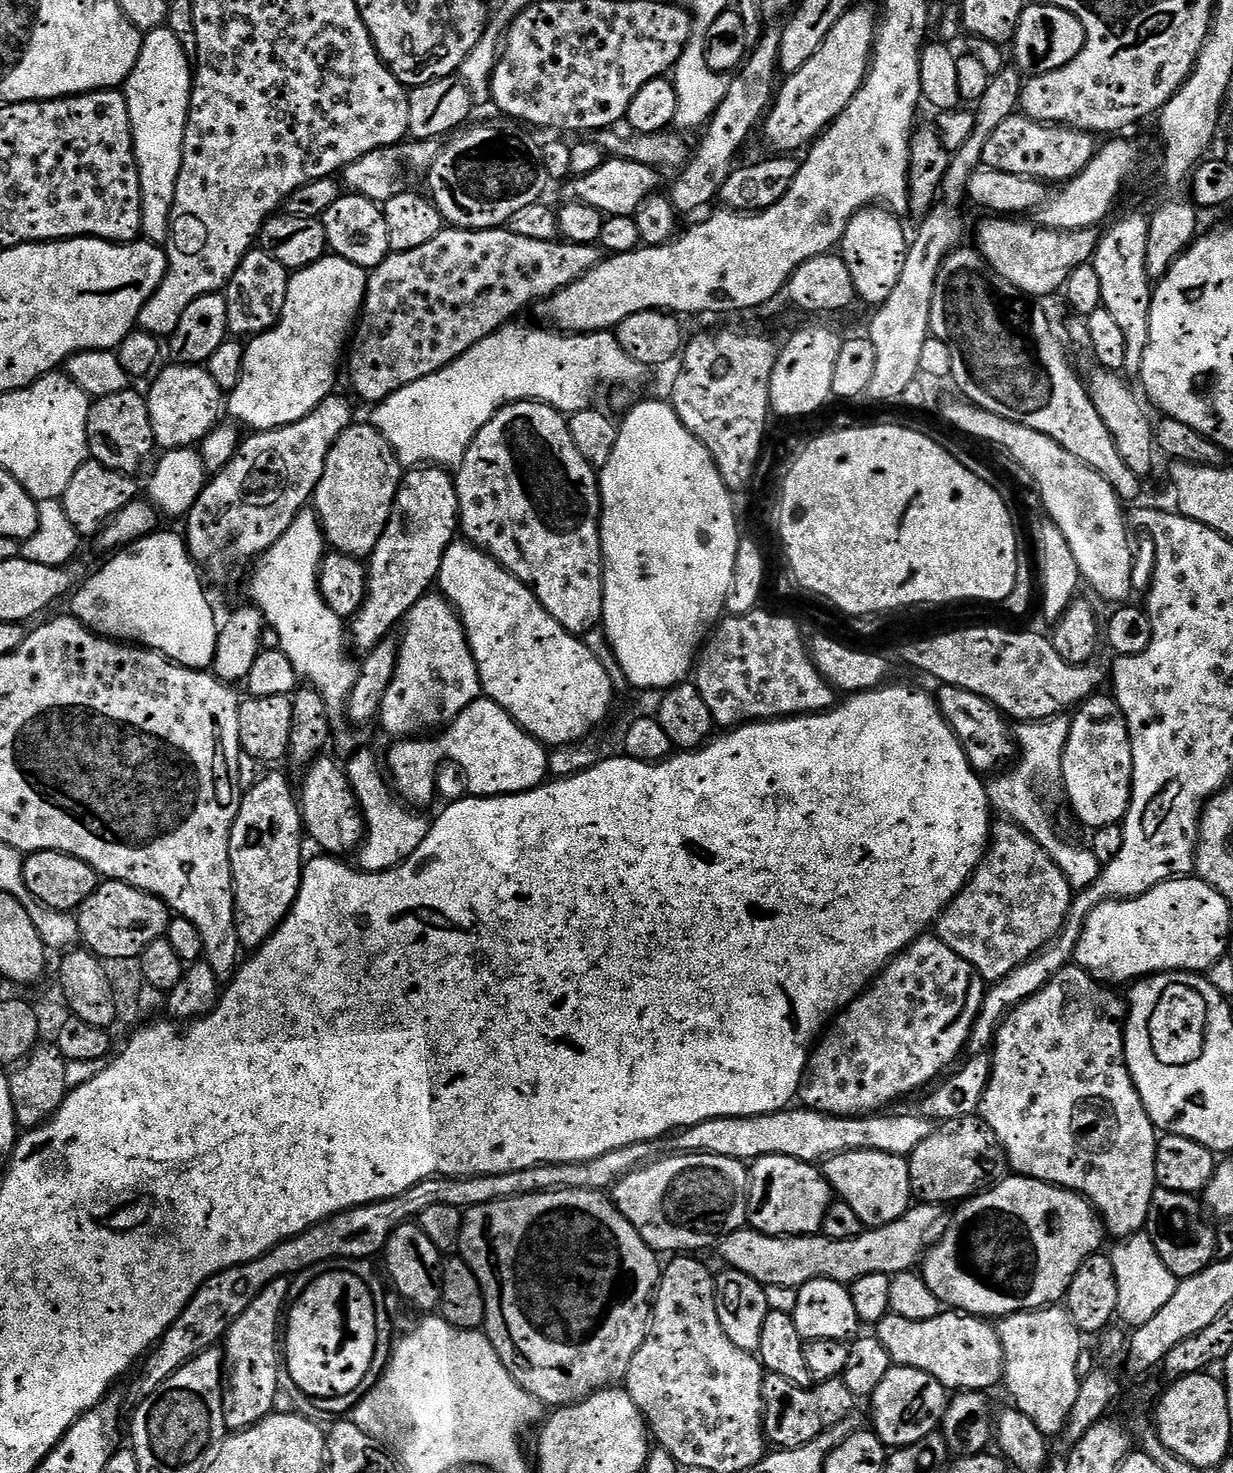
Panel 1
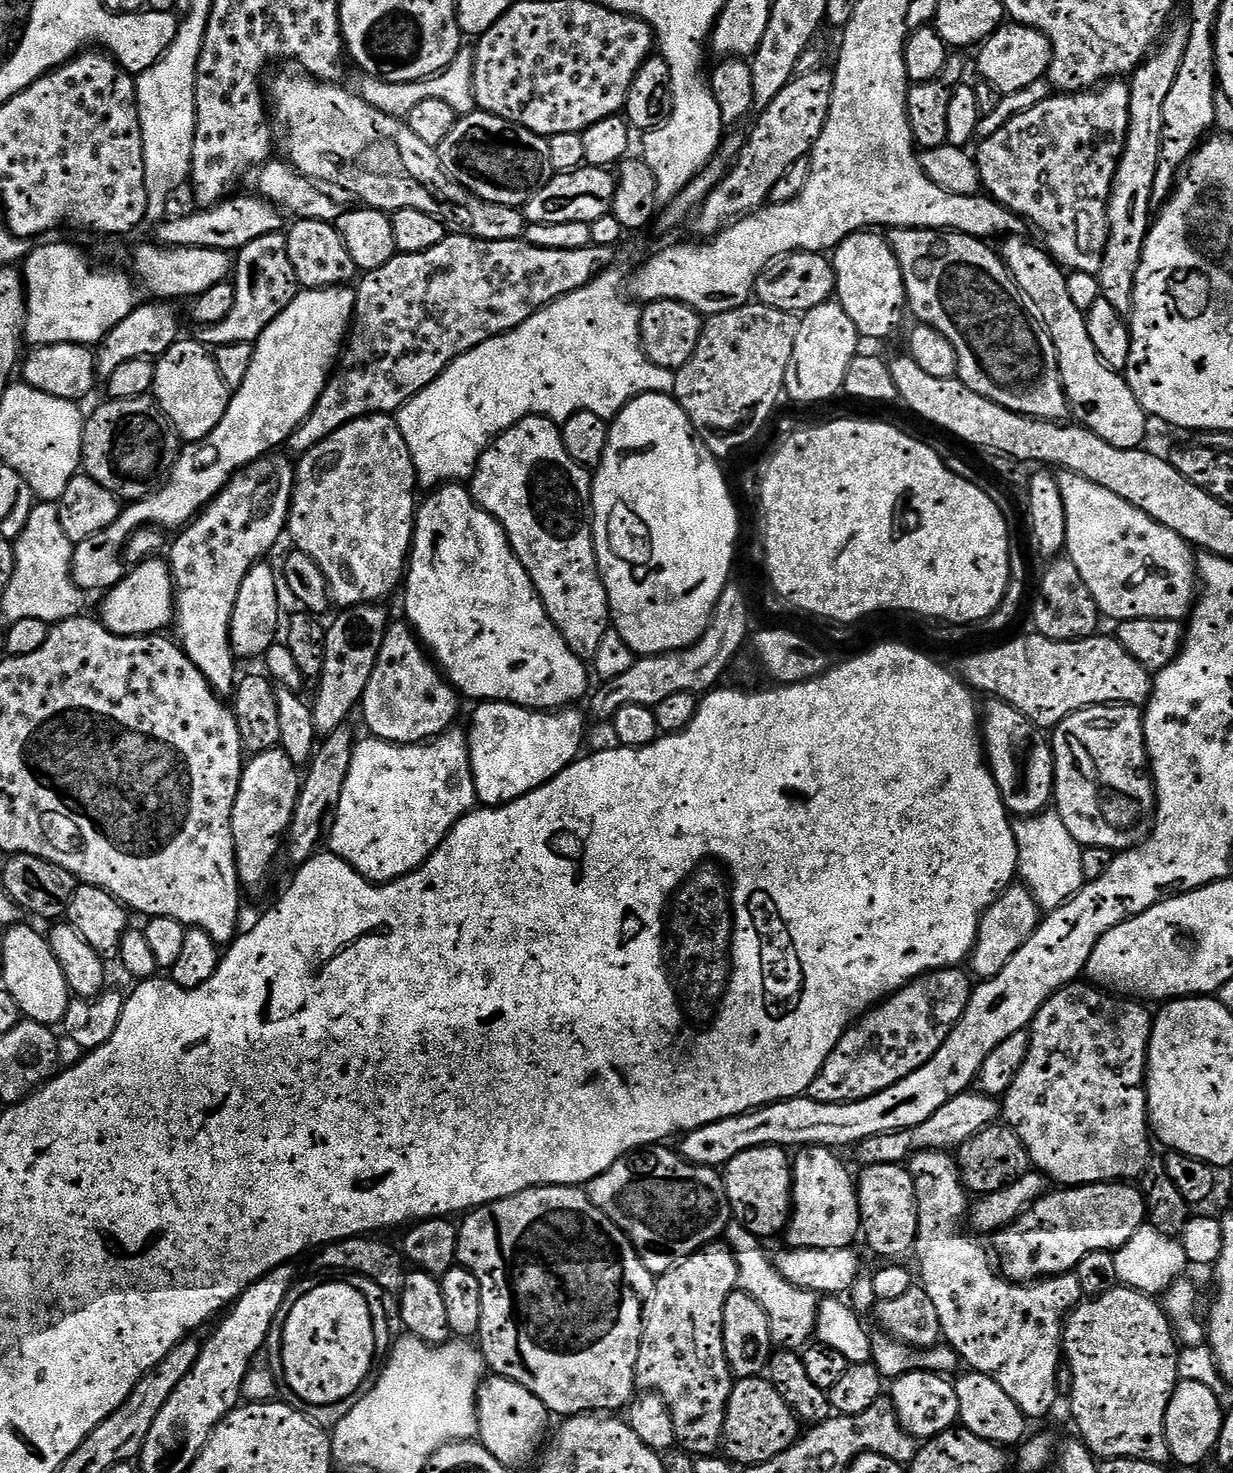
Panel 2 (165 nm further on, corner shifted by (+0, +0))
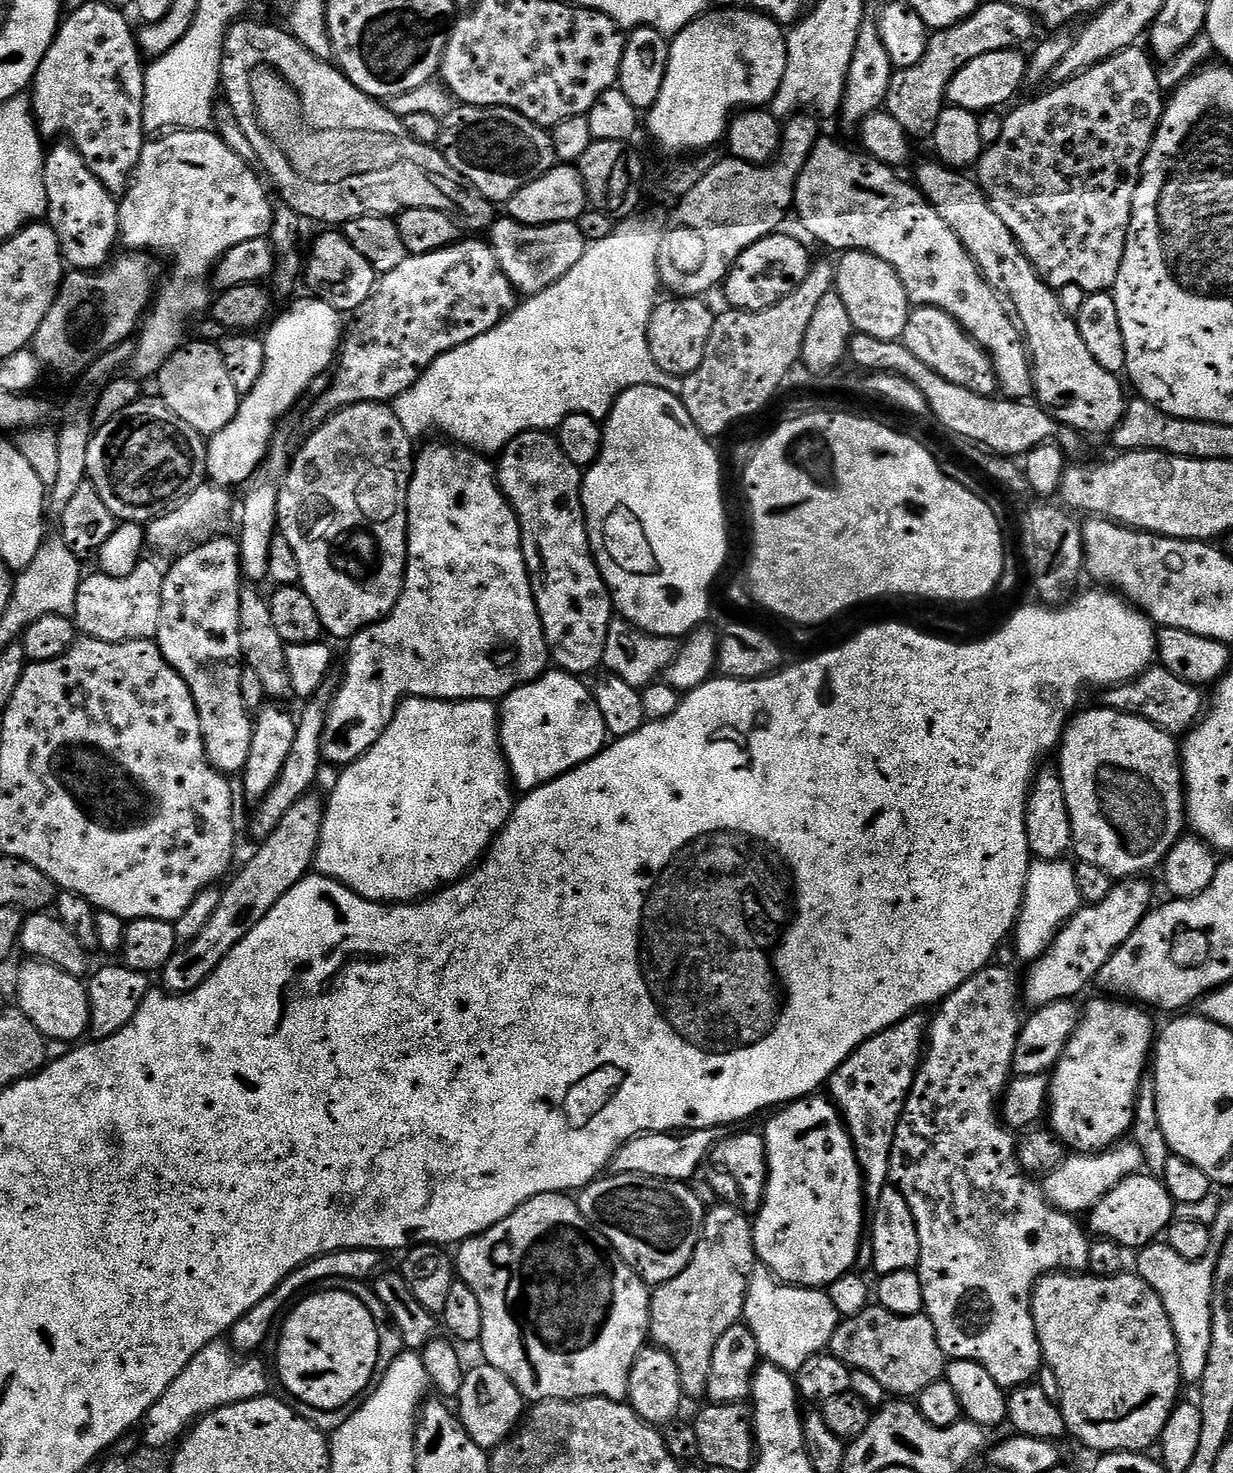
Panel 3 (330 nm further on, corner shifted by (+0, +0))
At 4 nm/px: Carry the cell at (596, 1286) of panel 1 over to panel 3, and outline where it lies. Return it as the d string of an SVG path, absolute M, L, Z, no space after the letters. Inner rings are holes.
M547 1192L546 1194L538 1194L534 1198L530 1198L522 1206L518 1206L518 1210L514 1210L506 1218L502 1218L494 1226L490 1226L490 1230L486 1230L481 1236L472 1236L469 1240L464 1241L459 1245L454 1252L454 1267L456 1269L456 1275L459 1283L470 1286L470 1290L474 1290L474 1294L478 1298L478 1302L482 1306L482 1334L478 1341L478 1348L484 1351L484 1357L482 1357L483 1363L489 1364L496 1370L500 1370L502 1374L506 1374L508 1379L514 1386L517 1387L525 1401L539 1402L542 1400L585 1400L587 1396L601 1396L607 1400L618 1400L621 1402L628 1399L628 1383L630 1382L630 1370L634 1366L634 1362L638 1358L638 1354L646 1346L646 1341L649 1339L650 1333L648 1330L648 1323L650 1322L650 1302L652 1301L650 1295L649 1285L644 1283L644 1280L636 1271L631 1268L628 1263L622 1259L621 1256L617 1256L612 1251L612 1247L608 1244L608 1241L588 1223L588 1219L582 1214L579 1203L571 1195L562 1192Z

